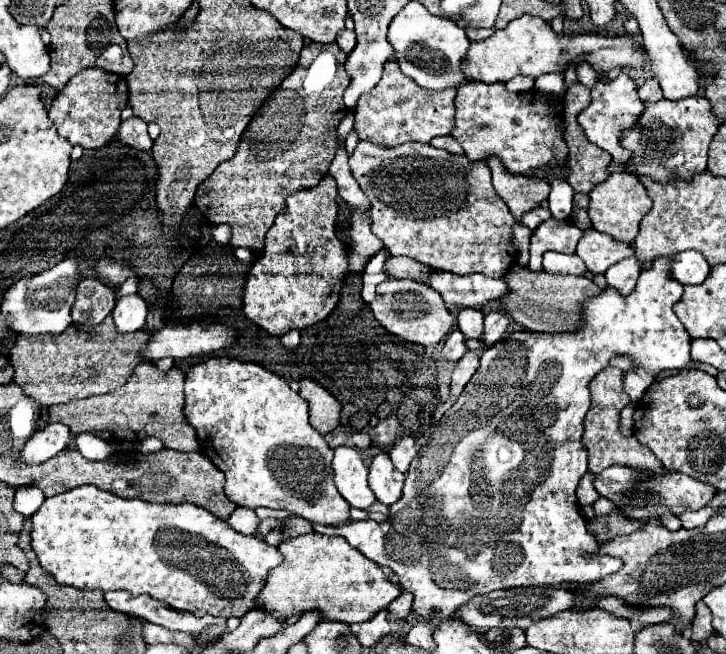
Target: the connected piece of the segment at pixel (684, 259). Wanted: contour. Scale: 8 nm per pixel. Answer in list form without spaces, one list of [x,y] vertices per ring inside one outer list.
[[[682,251],[670,259],[668,275],[680,285],[698,285],[708,277],[708,263],[698,251]]]

